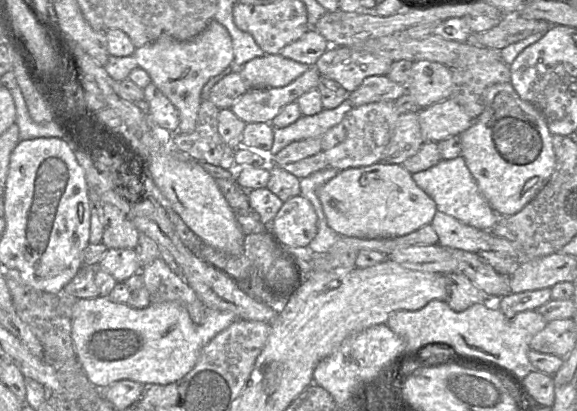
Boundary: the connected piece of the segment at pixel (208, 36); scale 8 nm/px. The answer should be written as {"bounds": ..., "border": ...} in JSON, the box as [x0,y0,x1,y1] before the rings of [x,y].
{"bounds":[135,19,234,134],"border":[[[215,19],[196,37],[188,40],[176,40],[162,35],[153,42],[135,50],[138,66],[150,76],[156,87],[171,101],[179,114],[179,126],[176,133],[189,134],[196,127],[199,108],[202,102],[201,91],[214,76],[233,64],[234,53],[228,30]]]}

